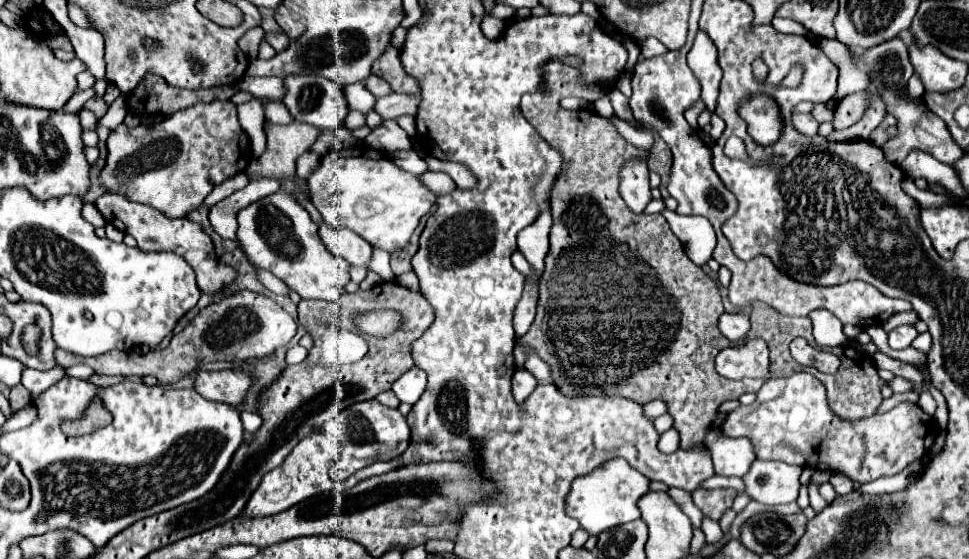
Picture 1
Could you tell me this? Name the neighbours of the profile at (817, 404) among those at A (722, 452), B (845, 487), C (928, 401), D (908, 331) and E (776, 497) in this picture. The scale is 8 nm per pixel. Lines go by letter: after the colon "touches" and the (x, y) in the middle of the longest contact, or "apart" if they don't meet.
A: touches (739, 437)
B: touches (845, 474)
C: touches (923, 410)
D: apart
E: touches (781, 460)

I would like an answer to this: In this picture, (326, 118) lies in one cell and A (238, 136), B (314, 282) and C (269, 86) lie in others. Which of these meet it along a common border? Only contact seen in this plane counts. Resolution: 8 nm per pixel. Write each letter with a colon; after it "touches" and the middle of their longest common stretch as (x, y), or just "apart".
A: apart
B: apart
C: touches (285, 92)

